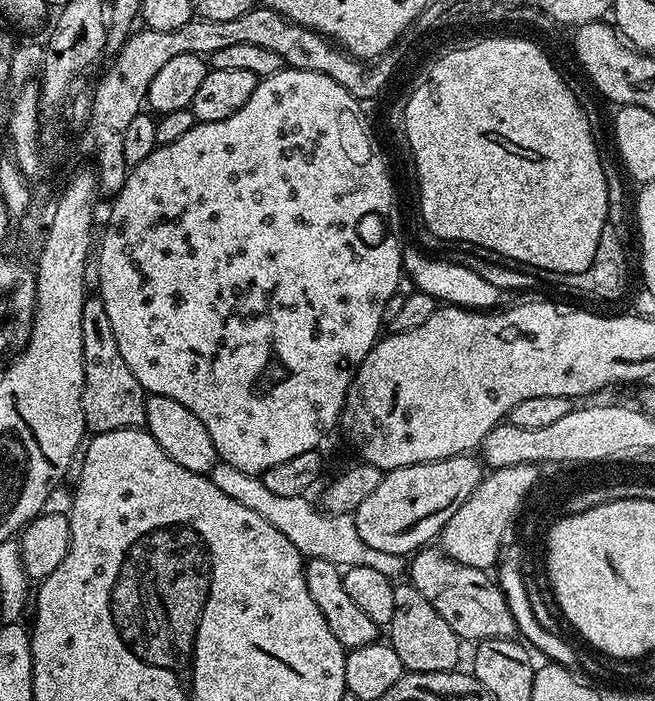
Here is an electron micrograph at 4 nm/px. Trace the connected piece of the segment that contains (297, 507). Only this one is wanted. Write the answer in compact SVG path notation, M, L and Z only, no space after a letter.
M218 462L212 467L210 479L222 494L234 498L234 502L242 502L254 514L262 514L270 526L282 530L290 542L296 544L301 556L308 560L325 560L339 566L341 569L354 566L371 566L374 570L386 574L390 578L403 577L406 572L405 557L398 554L386 554L382 550L374 550L374 546L366 546L362 537L358 534L355 515L349 513L332 513L325 511L323 507L315 506L308 501L307 495L294 498L281 498L267 489L260 476L251 476L242 470L234 470L234 466Z

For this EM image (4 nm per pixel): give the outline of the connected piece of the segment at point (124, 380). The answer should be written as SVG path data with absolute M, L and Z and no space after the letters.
M99 295L87 297L82 306L82 346L84 347L84 385L82 386L82 414L84 426L89 433L99 434L123 428L144 428L146 425L146 402L148 396L144 387L130 374L122 353L118 351L118 341L114 339L114 330L110 326L110 317L106 315L106 306L102 306Z

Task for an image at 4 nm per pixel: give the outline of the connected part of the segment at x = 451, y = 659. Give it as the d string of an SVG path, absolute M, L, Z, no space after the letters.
M410 582L394 586L394 616L388 625L392 645L404 668L409 672L449 672L459 664L462 642L446 620L431 606Z

